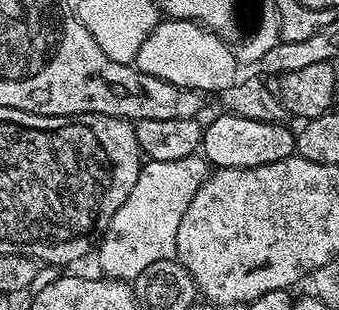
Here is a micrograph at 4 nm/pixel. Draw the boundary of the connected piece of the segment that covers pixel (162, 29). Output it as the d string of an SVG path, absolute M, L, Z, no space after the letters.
M164 19L156 24L142 48L136 54L135 66L140 72L148 76L158 77L159 80L169 81L170 84L178 85L180 88L188 88L193 93L208 91L213 95L219 95L239 80L240 63L235 50L225 44L227 43L216 32L212 32L200 24L187 19Z

